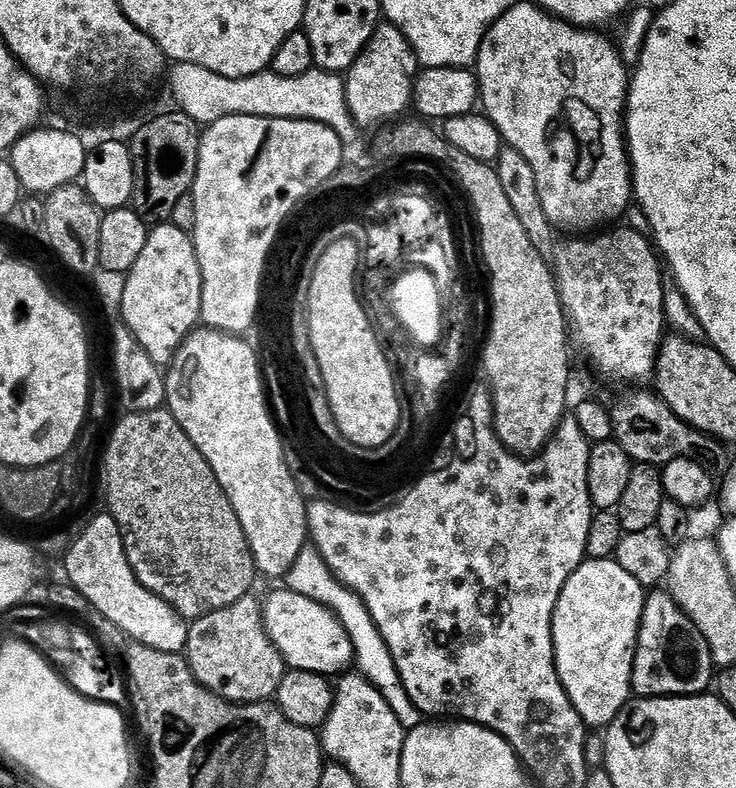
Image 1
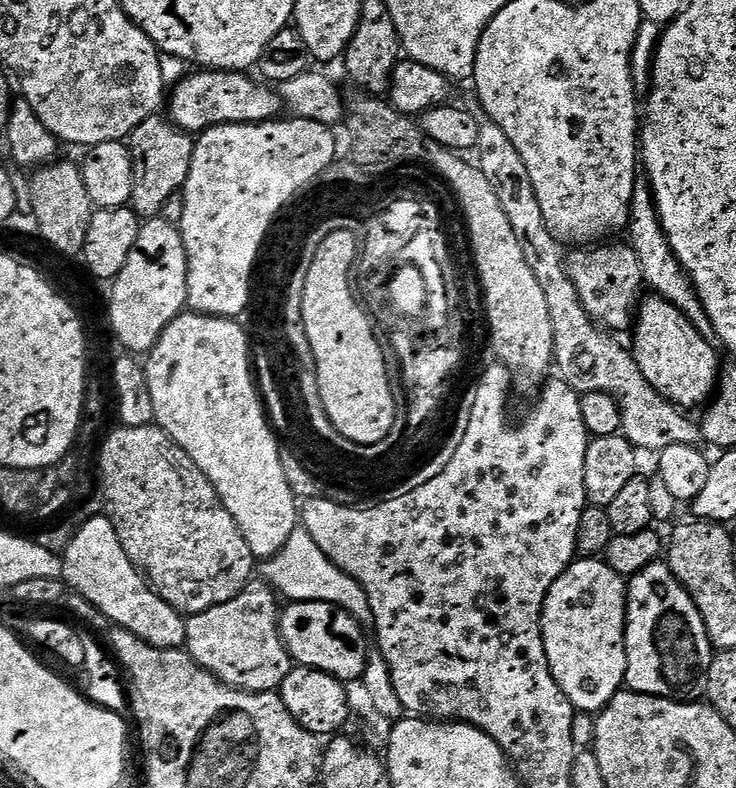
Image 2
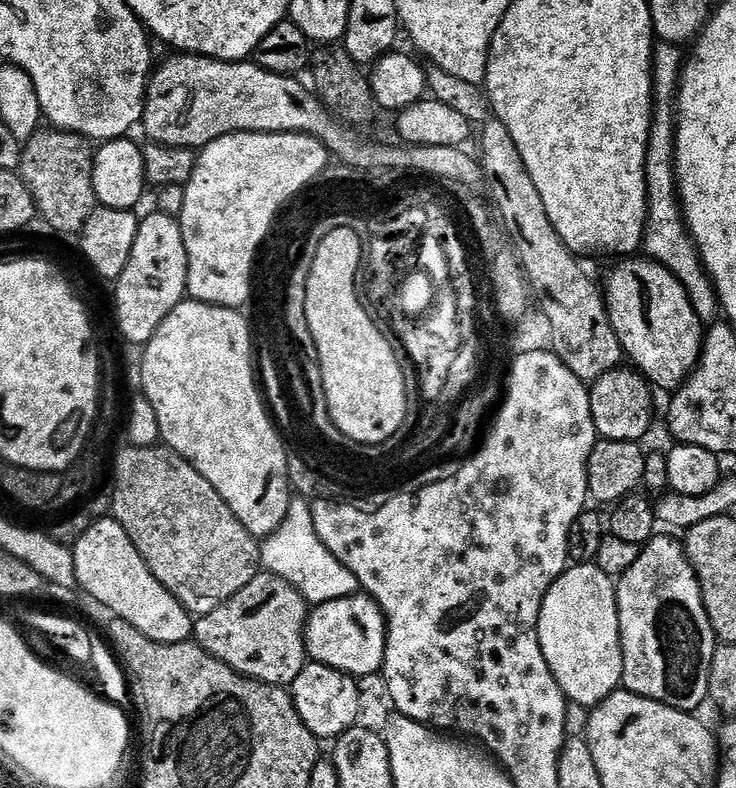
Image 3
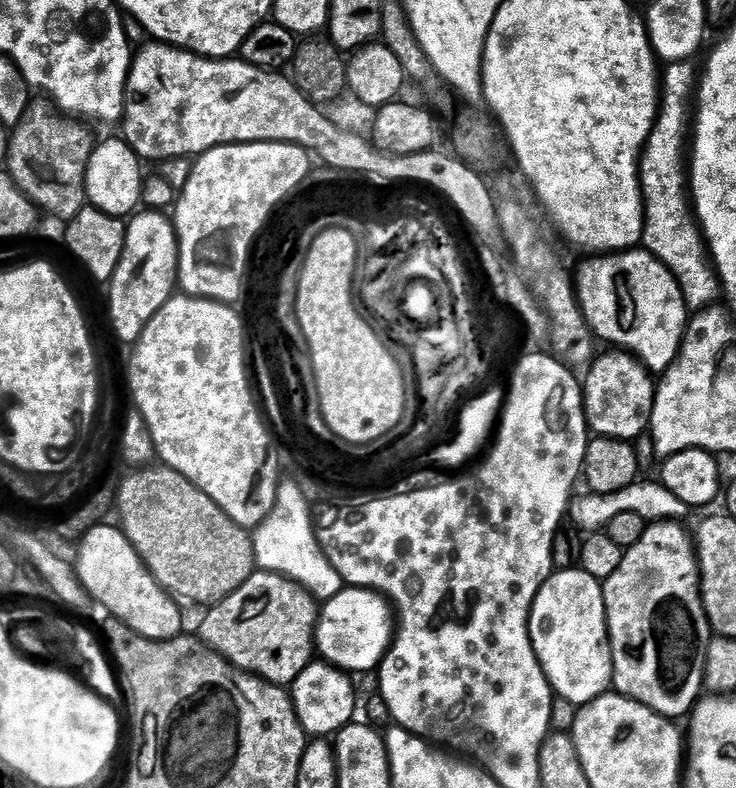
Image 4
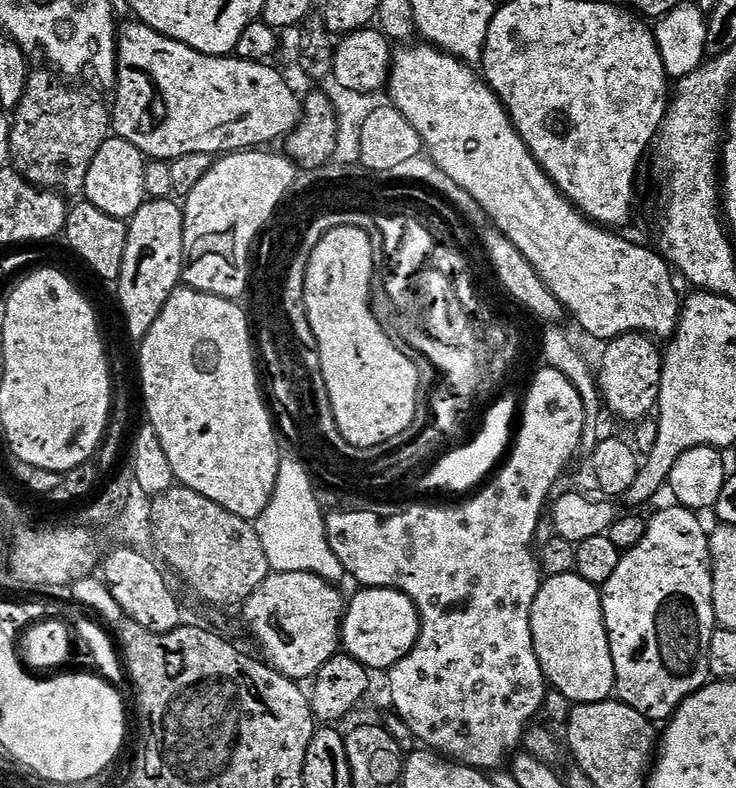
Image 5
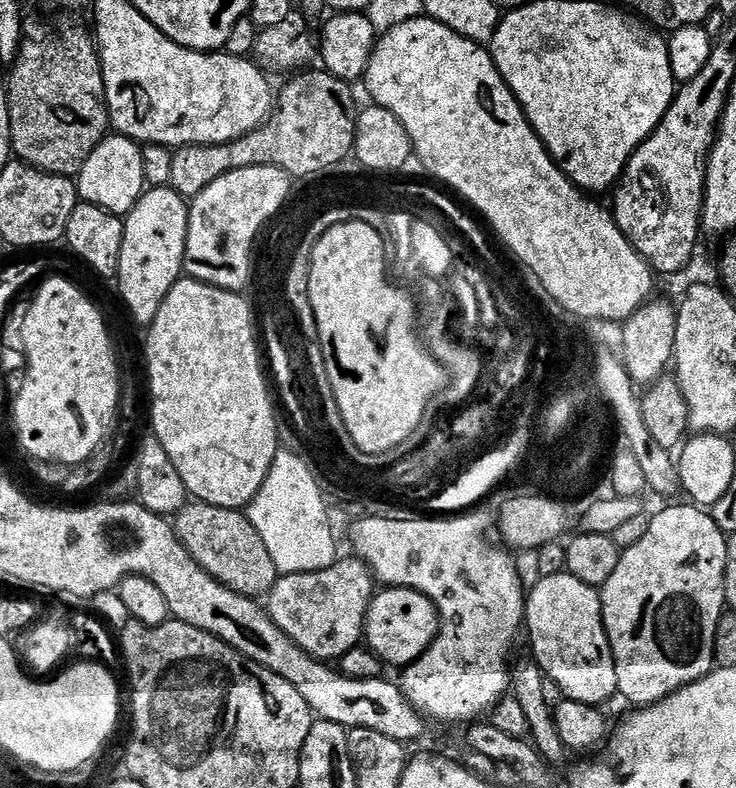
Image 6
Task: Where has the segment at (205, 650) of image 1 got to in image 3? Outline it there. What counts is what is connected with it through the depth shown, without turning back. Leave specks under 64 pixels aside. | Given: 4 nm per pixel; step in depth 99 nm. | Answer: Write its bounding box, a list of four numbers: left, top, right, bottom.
[194,574,309,686]

